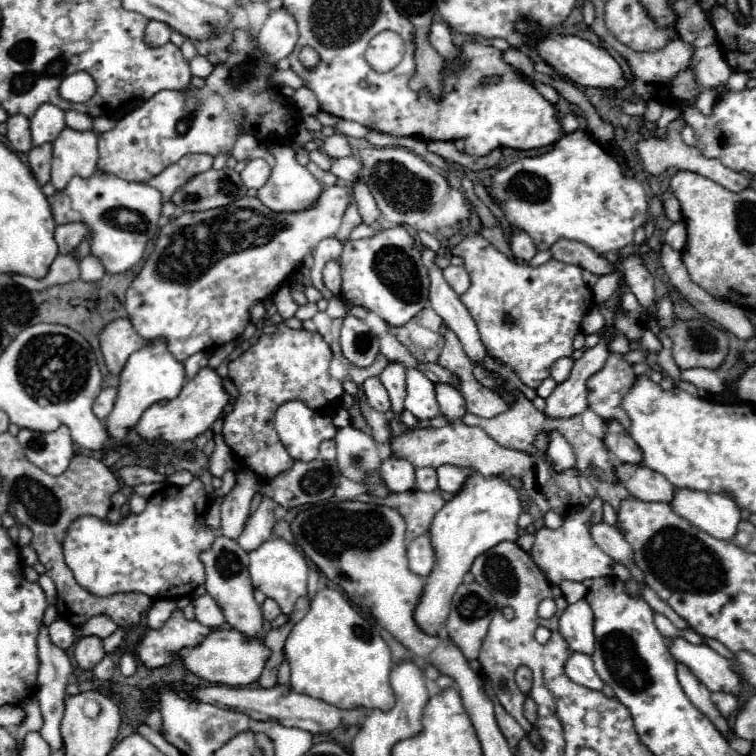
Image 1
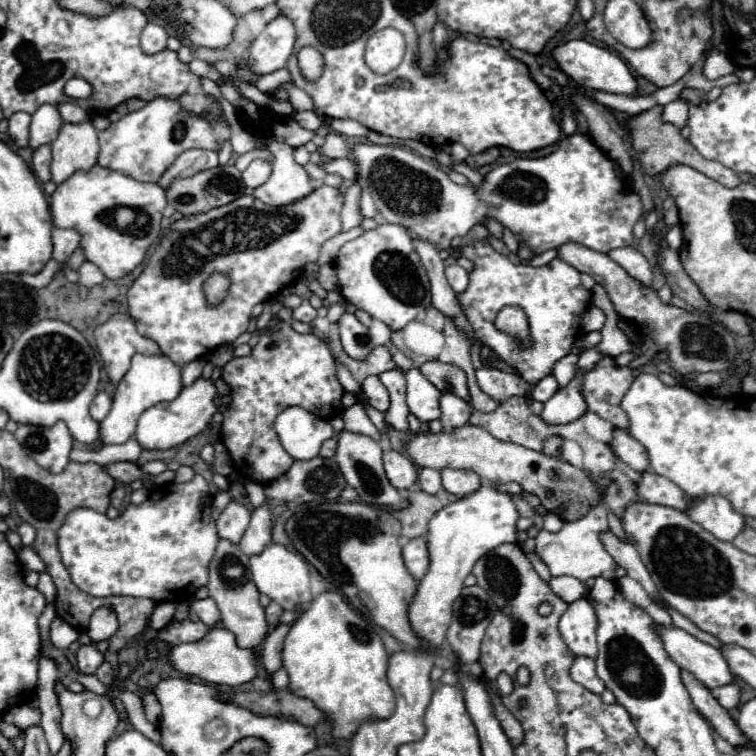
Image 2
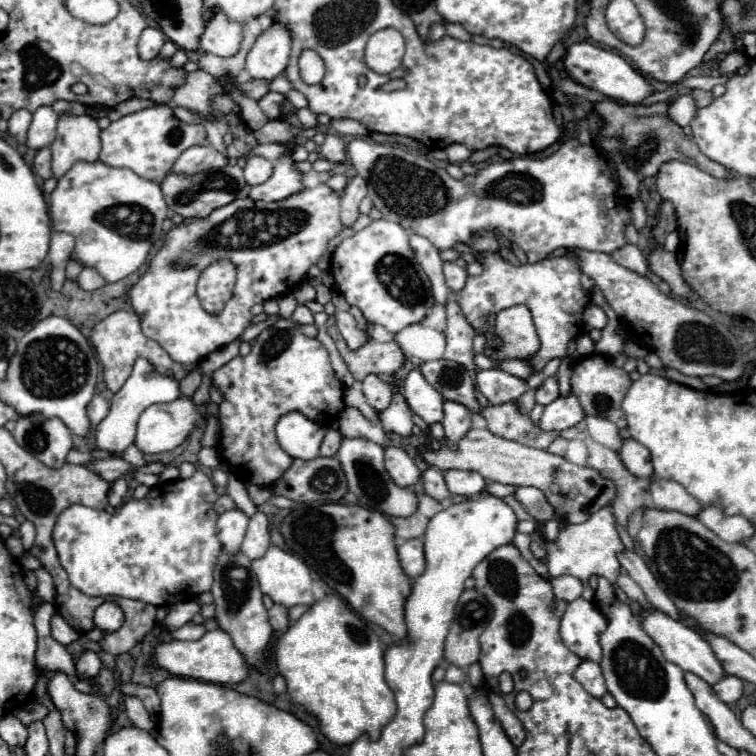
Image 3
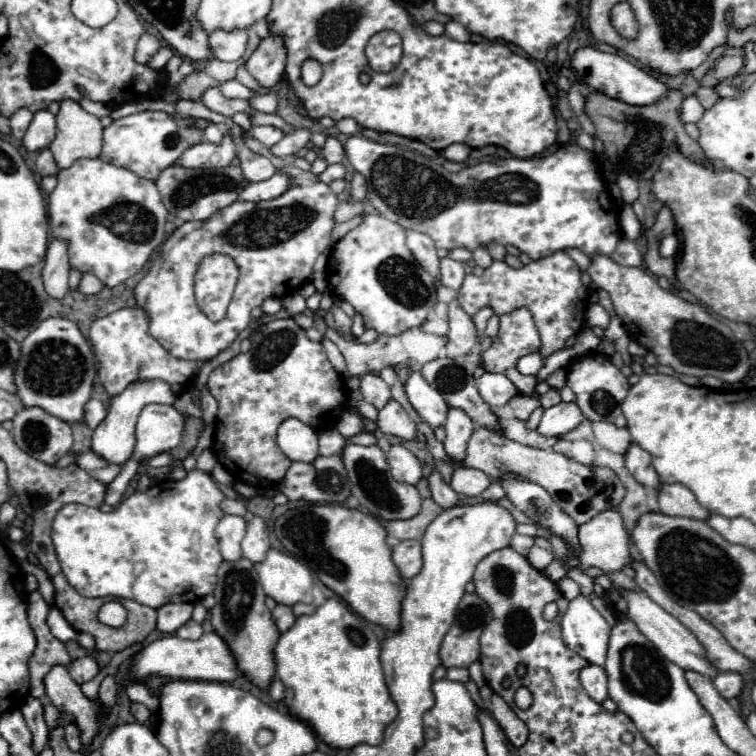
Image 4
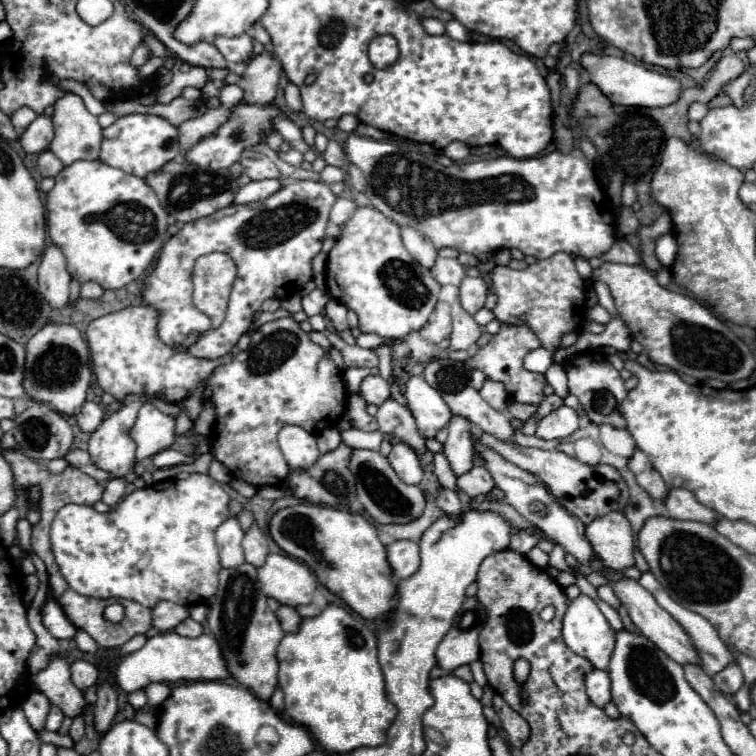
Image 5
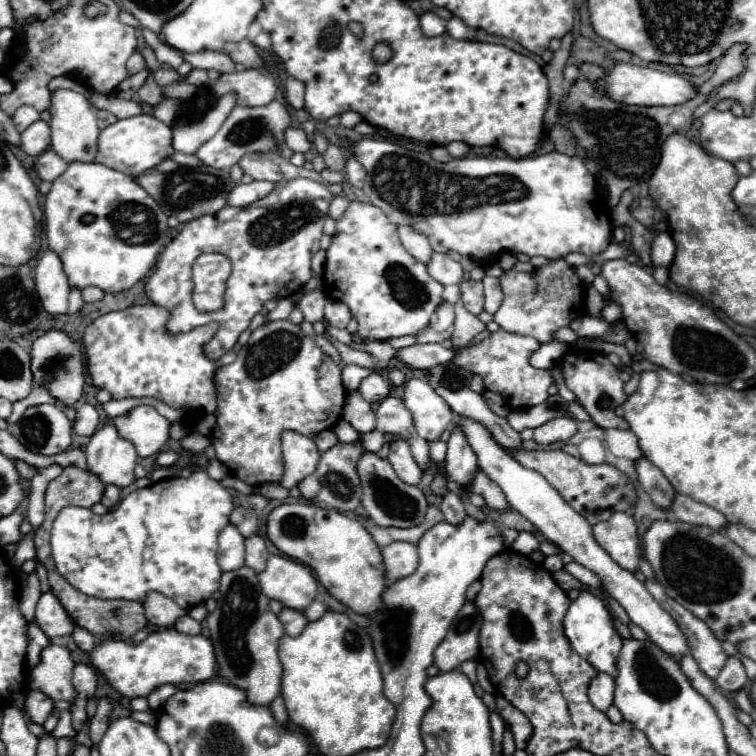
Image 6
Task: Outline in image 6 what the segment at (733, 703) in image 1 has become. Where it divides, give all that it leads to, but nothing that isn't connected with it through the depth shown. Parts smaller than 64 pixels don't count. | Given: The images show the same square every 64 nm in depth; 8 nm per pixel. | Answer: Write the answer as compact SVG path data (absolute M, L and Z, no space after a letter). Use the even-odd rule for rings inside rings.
M728 658L726 666L716 676L714 682L716 682L716 686L722 692L736 692L736 690L744 688L744 684L748 682L748 678L746 678L746 672L744 672L742 662L738 658Z

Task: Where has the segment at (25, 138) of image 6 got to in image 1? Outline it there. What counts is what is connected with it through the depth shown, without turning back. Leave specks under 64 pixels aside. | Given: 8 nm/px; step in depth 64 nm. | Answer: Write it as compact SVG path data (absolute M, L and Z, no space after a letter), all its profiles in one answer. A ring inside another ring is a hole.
M42 104L36 114L30 118L30 130L32 140L36 146L44 142L54 142L56 136L66 128L64 122L64 110L60 110L54 104Z

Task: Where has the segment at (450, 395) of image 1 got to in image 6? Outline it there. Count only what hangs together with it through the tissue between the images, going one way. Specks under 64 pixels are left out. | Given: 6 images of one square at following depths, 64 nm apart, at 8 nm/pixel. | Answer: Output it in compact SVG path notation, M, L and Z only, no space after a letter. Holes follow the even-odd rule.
M452 426L452 434L448 440L448 452L446 452L446 470L452 480L456 480L460 486L466 486L474 472L478 468L476 454L472 452L464 432L460 426Z

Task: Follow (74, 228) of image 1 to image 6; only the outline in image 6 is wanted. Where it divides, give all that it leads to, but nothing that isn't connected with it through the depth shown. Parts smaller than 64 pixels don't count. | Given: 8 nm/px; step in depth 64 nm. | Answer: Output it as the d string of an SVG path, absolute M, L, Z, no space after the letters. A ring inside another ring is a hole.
M46 250L36 266L36 292L42 300L42 306L50 314L64 314L68 310L68 276L64 276L62 260L56 252Z

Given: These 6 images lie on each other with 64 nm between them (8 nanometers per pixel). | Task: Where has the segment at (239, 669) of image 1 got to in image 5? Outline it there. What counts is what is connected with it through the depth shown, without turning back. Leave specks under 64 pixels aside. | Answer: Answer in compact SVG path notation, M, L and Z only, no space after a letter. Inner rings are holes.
M164 632L148 638L148 642L126 658L116 658L116 682L122 690L134 692L150 682L196 682L196 680L226 680L230 678L220 656L220 644L212 634L184 638L176 632Z

